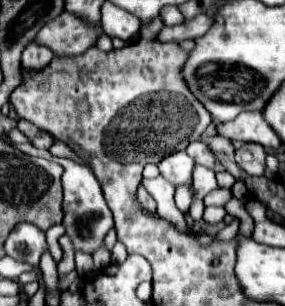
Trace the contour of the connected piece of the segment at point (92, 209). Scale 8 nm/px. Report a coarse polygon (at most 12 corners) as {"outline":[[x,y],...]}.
{"outline":[[33,144],[17,148],[57,162],[63,224],[75,250],[93,254],[113,226],[99,180],[85,164]]}

